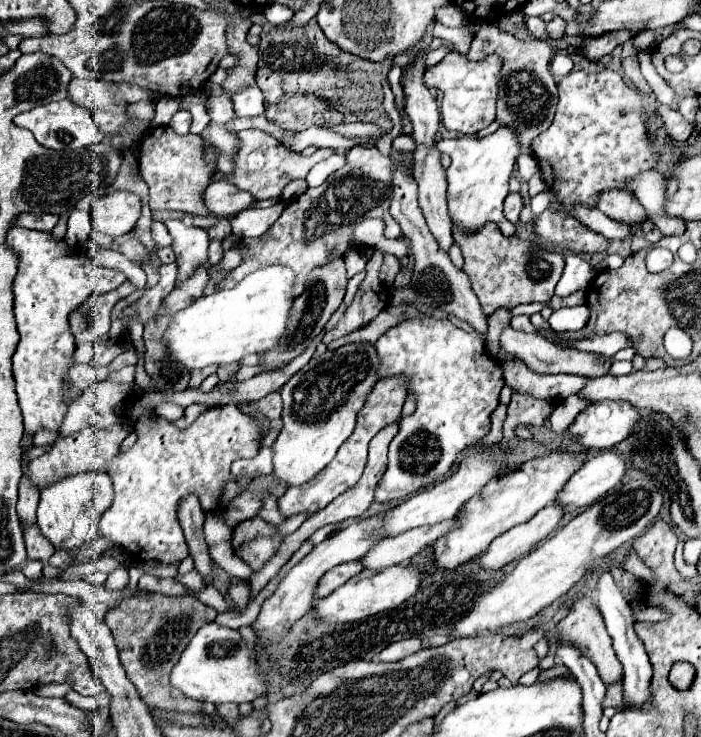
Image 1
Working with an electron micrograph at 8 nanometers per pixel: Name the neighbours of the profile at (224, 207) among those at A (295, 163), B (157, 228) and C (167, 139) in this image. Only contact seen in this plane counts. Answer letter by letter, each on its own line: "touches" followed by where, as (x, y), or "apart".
A: touches (236, 187)
B: apart
C: touches (203, 200)

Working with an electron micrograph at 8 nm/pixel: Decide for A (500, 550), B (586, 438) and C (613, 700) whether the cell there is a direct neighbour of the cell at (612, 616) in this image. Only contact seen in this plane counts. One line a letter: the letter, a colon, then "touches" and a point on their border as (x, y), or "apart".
A: apart
B: apart
C: touches (623, 692)

